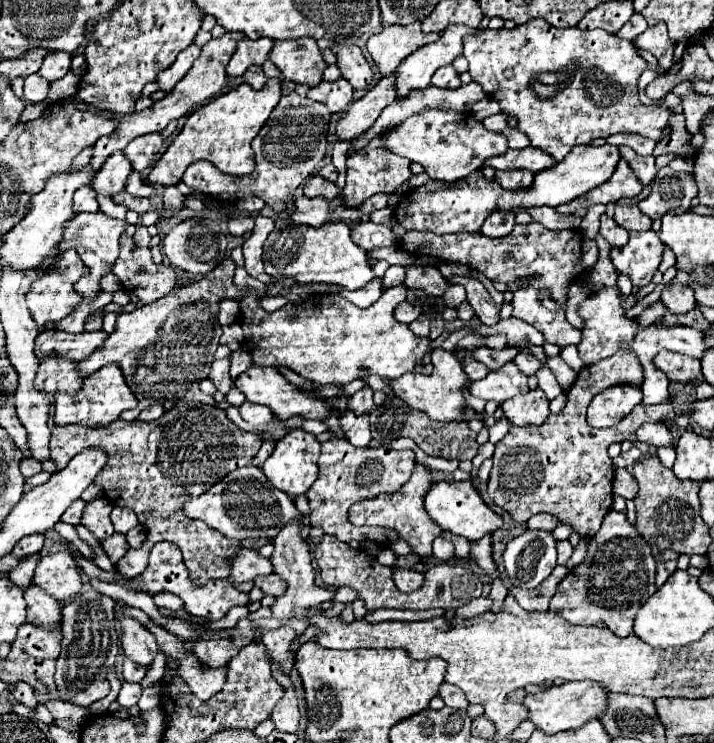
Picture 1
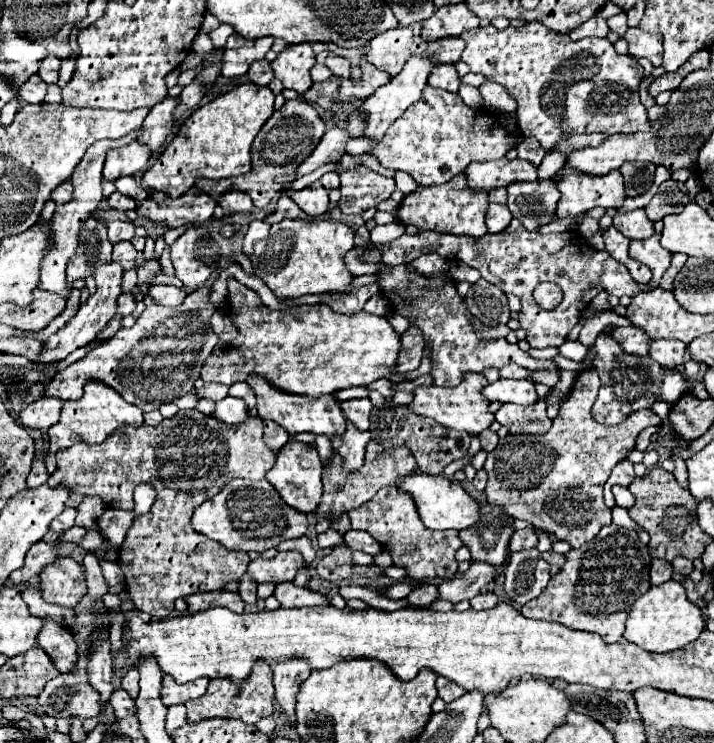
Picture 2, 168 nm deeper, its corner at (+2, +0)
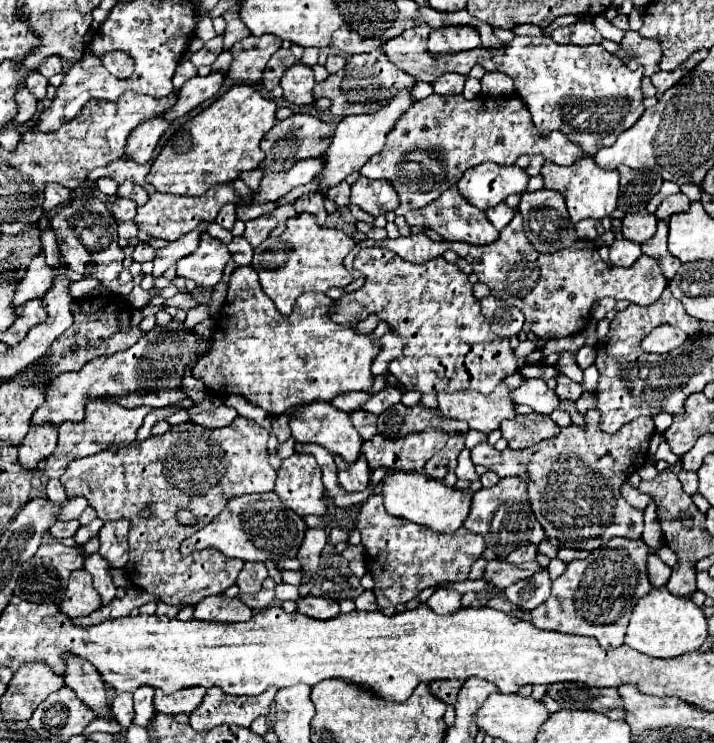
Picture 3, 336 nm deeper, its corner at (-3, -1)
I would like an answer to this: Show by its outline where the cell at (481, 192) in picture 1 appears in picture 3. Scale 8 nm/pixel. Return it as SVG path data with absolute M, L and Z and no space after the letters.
M451 186L449 190L445 190L435 202L431 202L429 206L425 208L419 208L419 210L413 210L409 212L407 216L407 222L411 226L427 226L435 232L439 232L445 240L451 240L451 242L467 242L467 244L475 244L475 246L485 246L485 244L491 244L495 242L495 238L499 238L499 232L495 230L495 226L487 220L485 212L471 206L467 200L463 200L459 194L457 194L457 188Z

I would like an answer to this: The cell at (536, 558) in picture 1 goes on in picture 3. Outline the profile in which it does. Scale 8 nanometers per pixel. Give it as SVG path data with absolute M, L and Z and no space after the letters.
M541 570L533 578L505 588L505 596L513 604L517 604L525 610L533 610L539 604L543 604L549 598L549 594L551 594L551 578L549 578L547 570Z

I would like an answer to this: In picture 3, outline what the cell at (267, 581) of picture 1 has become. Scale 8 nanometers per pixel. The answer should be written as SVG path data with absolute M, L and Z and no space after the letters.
M305 596L301 600L297 600L299 612L307 614L311 618L319 618L319 620L327 620L327 618L335 618L341 610L339 610L339 602L333 598L313 598L313 596Z

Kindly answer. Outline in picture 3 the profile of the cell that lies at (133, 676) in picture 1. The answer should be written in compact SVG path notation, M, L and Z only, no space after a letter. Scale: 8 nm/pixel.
M141 686L141 688L137 688L133 692L133 698L135 698L135 718L133 718L133 724L147 726L151 722L151 718L155 716L153 694L155 694L155 690L151 686Z

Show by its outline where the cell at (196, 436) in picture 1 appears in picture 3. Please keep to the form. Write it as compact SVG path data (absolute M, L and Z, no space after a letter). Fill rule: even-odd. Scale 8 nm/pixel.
M237 416L235 422L231 422L231 426L215 428L215 430L185 422L185 424L169 428L169 432L165 432L161 436L151 436L145 442L131 442L129 446L119 446L117 452L113 452L113 448L109 448L95 456L73 460L67 466L65 474L61 476L61 484L65 486L65 492L69 498L75 498L75 496L87 498L89 506L95 508L99 518L103 518L103 520L129 518L131 520L129 562L127 562L125 570L127 570L129 580L135 586L157 596L165 604L195 606L203 598L223 594L229 586L233 586L237 580L237 574L241 572L245 562L239 558L227 558L225 554L219 554L219 550L215 550L215 548L205 548L197 554L183 556L179 552L179 546L185 538L195 534L195 530L207 526L207 522L211 522L211 518L219 516L223 506L227 506L227 502L231 498L243 496L243 494L263 494L263 492L273 490L277 472L269 466L269 460L267 460L267 438L269 438L269 434L265 428L261 428L259 424L255 424L253 420L243 418L243 416ZM145 506L149 506L153 510L153 518L149 518L149 520L137 518L139 510L143 510ZM181 508L187 508L193 514L197 514L199 524L197 526L177 524L175 514Z

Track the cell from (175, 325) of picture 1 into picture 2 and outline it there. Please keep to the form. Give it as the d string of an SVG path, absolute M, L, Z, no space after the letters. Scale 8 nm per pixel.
M208 285L188 293L184 303L178 307L146 307L134 327L122 327L112 339L96 345L86 353L86 357L56 373L54 381L46 387L46 395L80 399L84 383L98 379L116 389L126 401L140 405L144 411L156 411L160 405L194 391L194 381L200 377L204 359L220 343L210 325L214 313L216 307L210 301Z

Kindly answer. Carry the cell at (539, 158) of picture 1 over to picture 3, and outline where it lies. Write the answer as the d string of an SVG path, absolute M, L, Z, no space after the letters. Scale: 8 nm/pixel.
M483 162L463 174L463 178L457 182L457 190L469 204L487 210L511 194L521 194L527 188L527 182L529 176L519 166Z

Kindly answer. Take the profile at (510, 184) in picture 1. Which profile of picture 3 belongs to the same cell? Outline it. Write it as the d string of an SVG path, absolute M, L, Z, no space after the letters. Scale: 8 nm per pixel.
M543 188L543 190L537 190L533 194L523 194L521 204L519 204L519 214L523 216L527 240L541 254L553 254L555 250L565 250L565 248L569 248L571 244L575 244L579 240L579 236L575 232L575 226L569 220L563 196L553 192L553 190Z

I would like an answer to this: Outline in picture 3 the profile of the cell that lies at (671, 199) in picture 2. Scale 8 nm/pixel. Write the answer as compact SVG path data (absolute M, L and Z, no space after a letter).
M673 194L673 196L667 196L661 204L659 204L659 208L657 208L657 218L661 218L661 220L669 220L673 214L677 214L677 212L683 212L683 210L687 210L689 208L689 198L685 196L685 194Z

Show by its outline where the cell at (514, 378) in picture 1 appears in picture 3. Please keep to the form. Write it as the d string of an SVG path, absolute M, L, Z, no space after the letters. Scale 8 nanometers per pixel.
M525 380L523 386L511 392L511 398L517 404L531 406L539 414L551 414L555 408L559 408L559 396L555 390L549 390L545 380Z

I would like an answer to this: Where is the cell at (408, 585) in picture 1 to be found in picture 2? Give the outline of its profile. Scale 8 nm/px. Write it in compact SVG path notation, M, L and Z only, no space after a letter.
M420 583L416 585L410 595L408 595L408 603L410 605L430 605L434 599L436 599L438 591L436 591L436 585L430 585L430 583Z

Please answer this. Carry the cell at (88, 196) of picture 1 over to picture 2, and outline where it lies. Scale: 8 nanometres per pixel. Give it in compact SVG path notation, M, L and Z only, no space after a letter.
M66 181L66 183L62 183L54 193L52 193L52 199L56 201L56 205L66 205L66 201L70 201L70 197L72 197L72 183L70 181Z

